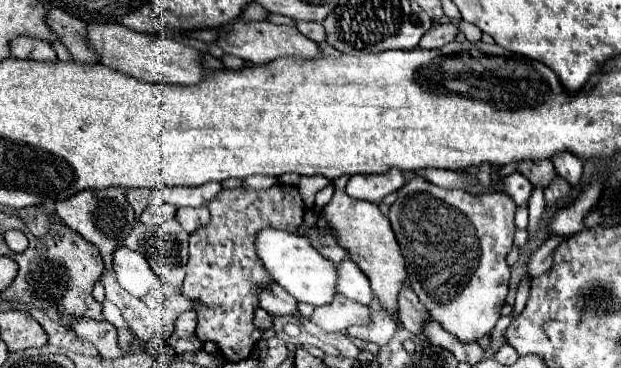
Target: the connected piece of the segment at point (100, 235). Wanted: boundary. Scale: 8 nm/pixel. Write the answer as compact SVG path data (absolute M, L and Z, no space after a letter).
M105 188L105 190L83 190L73 194L67 200L61 200L55 204L59 218L75 232L79 232L85 240L95 244L105 260L107 270L111 270L113 252L123 246L125 236L133 230L135 224L135 212L129 206L123 188Z

